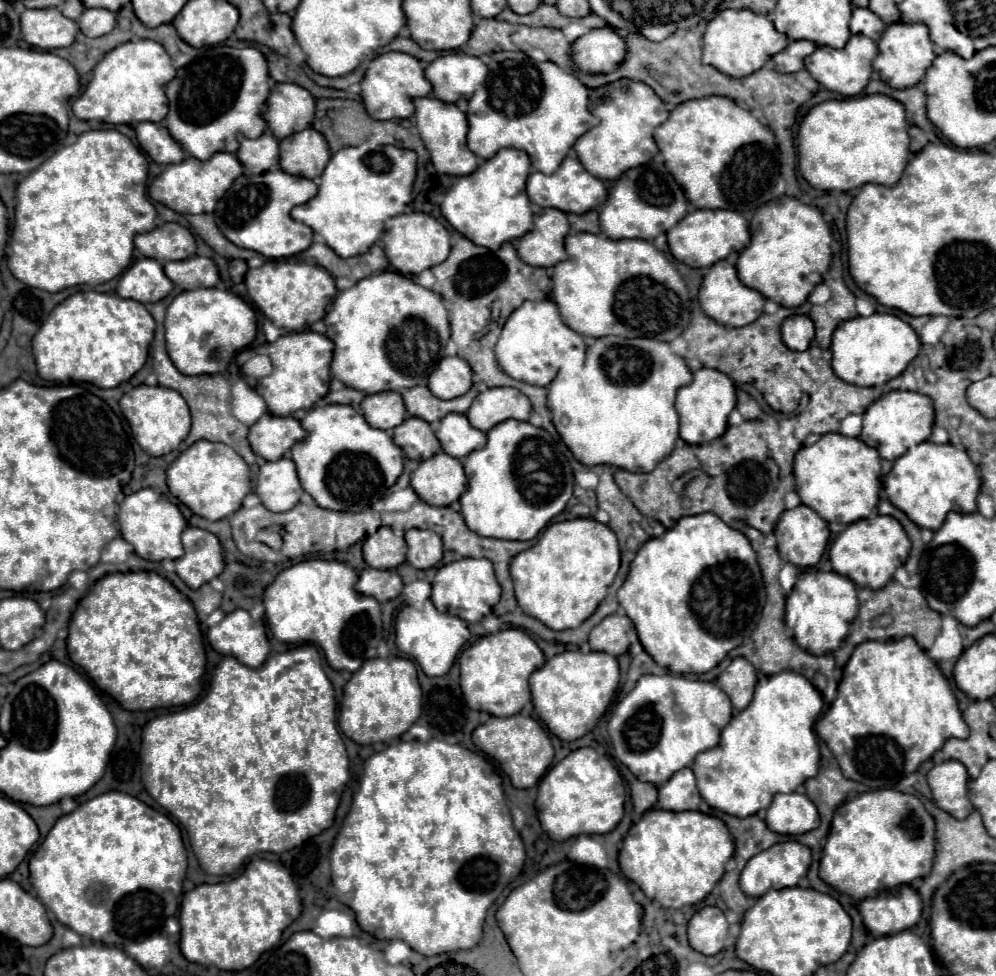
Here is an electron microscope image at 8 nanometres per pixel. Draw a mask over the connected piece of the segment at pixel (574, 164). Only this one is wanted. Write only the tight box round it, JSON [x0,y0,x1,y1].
[526,156,608,214]

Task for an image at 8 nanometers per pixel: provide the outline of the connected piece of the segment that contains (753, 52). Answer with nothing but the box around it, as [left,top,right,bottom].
[704,10,788,78]

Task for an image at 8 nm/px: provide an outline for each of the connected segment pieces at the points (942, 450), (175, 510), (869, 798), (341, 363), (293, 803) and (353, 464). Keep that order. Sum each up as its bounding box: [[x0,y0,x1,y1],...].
[[884,442,980,530],[118,488,188,560],[820,790,934,900],[324,272,450,394],[140,644,350,876],[290,404,404,512]]

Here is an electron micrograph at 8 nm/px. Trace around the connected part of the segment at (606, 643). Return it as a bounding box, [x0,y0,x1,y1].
[590,614,638,656]

